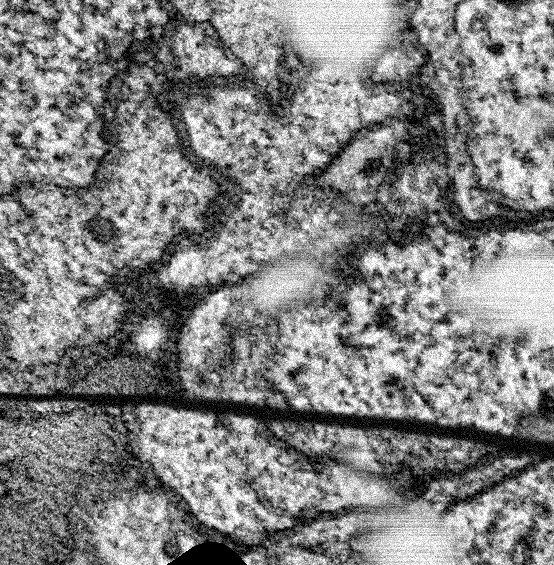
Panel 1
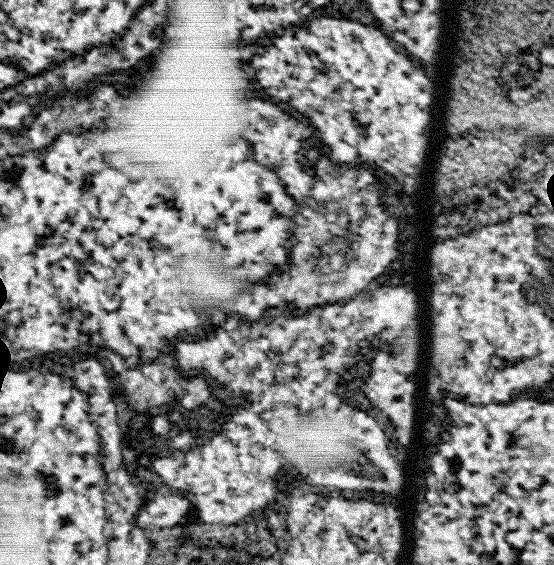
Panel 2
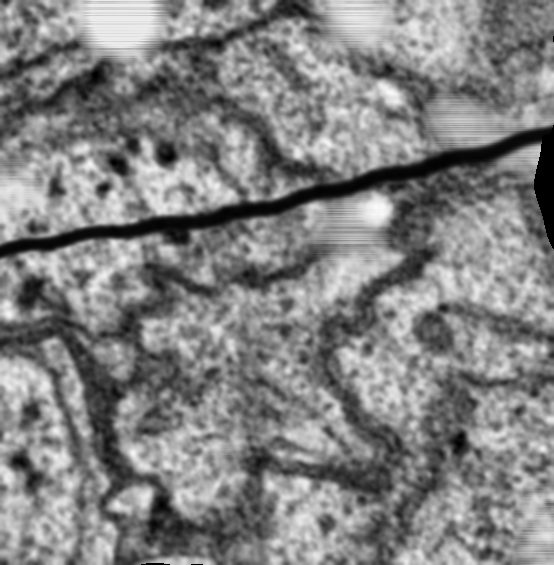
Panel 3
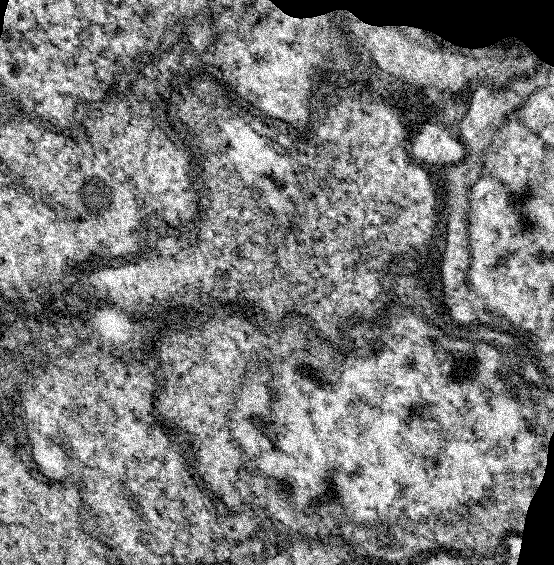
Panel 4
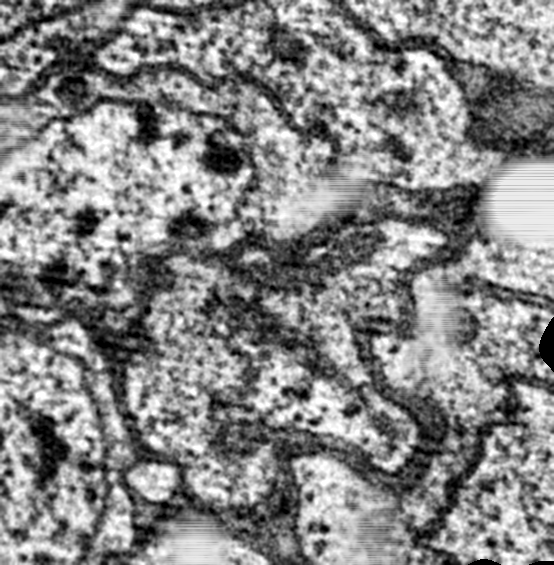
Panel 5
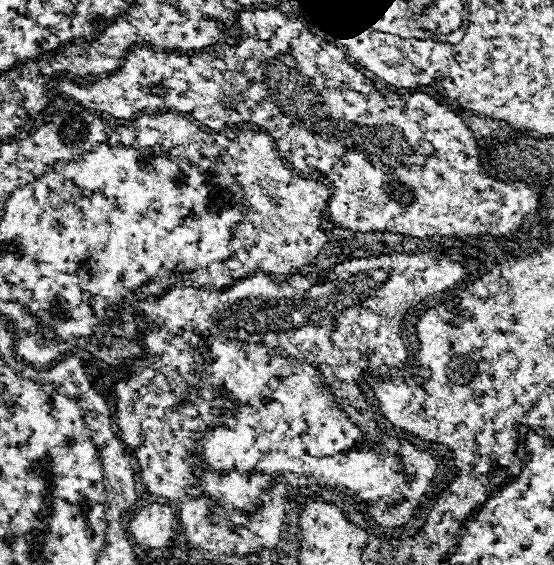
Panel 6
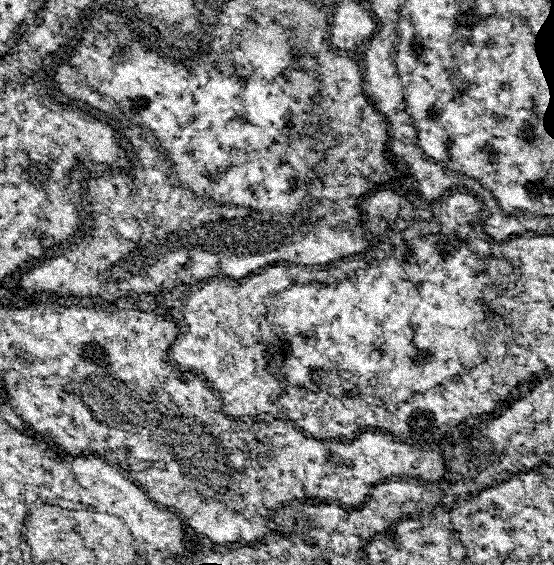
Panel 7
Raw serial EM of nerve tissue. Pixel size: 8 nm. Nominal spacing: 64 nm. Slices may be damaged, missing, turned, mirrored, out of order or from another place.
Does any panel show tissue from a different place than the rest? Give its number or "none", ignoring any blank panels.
none

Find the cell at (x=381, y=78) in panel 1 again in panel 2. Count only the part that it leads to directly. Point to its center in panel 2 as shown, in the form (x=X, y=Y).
(x=165, y=512)

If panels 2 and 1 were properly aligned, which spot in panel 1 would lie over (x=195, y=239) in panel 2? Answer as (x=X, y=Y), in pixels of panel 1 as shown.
(x=365, y=345)

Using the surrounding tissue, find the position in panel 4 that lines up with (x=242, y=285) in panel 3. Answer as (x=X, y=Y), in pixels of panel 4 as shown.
(x=261, y=305)

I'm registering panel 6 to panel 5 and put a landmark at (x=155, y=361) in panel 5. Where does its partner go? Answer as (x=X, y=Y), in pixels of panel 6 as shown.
(x=155, y=400)

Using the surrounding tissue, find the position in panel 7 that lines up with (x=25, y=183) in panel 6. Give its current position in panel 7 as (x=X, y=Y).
(x=470, y=373)

